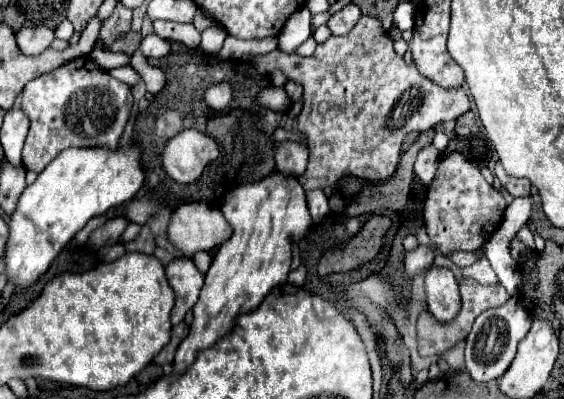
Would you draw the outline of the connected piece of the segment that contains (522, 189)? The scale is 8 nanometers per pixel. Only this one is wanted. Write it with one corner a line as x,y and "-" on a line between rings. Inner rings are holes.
496,164
494,174
500,180
500,184
508,190
508,194
512,194
512,196
528,196
530,194
530,182
528,180
522,180
522,178
508,176
504,172
504,168
502,168
502,164

